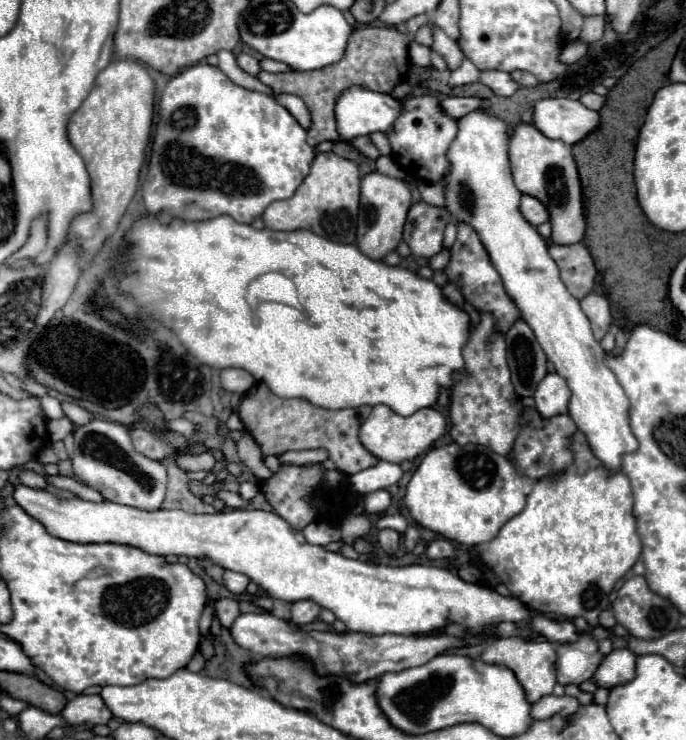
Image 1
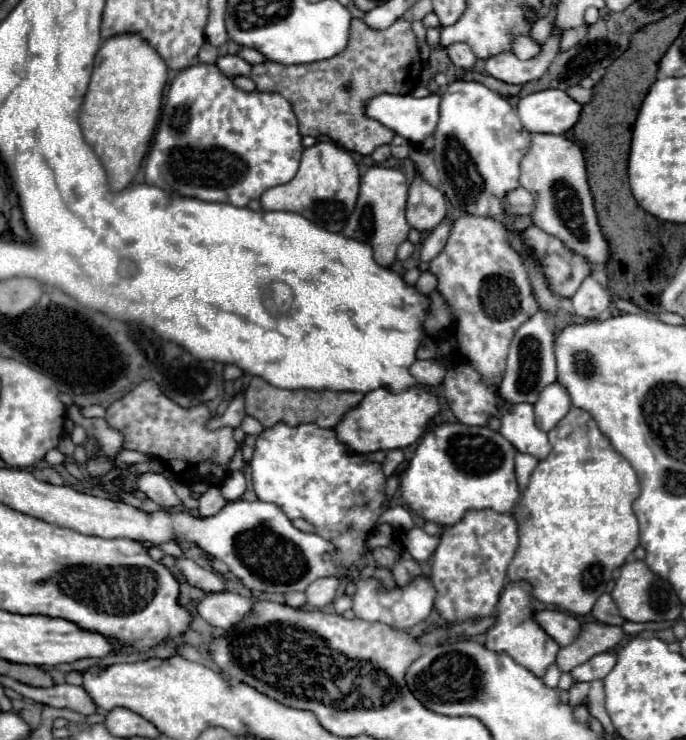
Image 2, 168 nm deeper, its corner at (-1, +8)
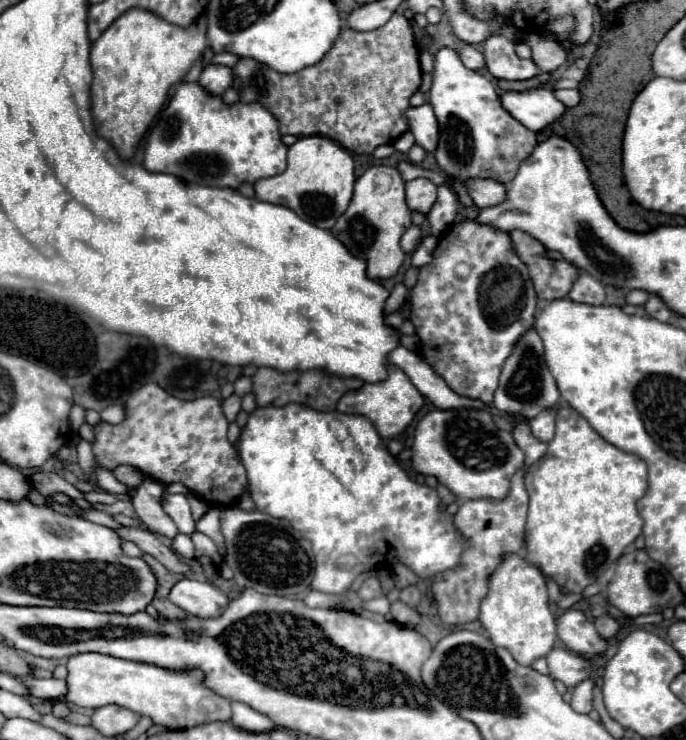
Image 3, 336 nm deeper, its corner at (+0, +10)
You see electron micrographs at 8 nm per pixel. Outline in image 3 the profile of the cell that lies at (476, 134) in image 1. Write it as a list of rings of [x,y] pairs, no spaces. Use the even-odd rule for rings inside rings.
[[[441,48],[433,56],[433,84],[429,102],[441,126],[435,158],[451,180],[465,182],[467,178],[491,178],[511,182],[519,164],[531,156],[537,146],[535,132],[527,130],[501,104],[495,86],[475,70],[469,70],[451,48]]]

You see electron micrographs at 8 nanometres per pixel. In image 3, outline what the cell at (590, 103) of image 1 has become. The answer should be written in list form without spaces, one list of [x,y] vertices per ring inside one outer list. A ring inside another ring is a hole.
[[[557,90],[557,92],[555,92],[555,96],[557,96],[557,100],[559,100],[559,102],[563,102],[567,108],[577,106],[577,104],[579,104],[579,100],[581,100],[577,90]]]

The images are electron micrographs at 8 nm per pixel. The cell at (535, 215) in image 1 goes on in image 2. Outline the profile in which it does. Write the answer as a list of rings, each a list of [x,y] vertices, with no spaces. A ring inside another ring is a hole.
[[[516,188],[516,190],[512,190],[512,194],[506,194],[504,204],[508,206],[508,210],[522,214],[522,216],[532,214],[532,210],[534,210],[534,198],[524,188]]]

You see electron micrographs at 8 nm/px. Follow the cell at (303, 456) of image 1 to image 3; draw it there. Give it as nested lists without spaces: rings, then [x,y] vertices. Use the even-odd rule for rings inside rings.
[[[393,364],[387,366],[387,378],[383,382],[375,382],[375,384],[363,384],[359,390],[351,390],[347,392],[339,404],[337,410],[345,412],[345,414],[361,414],[367,416],[381,438],[391,440],[395,436],[399,436],[409,422],[413,420],[413,416],[417,414],[417,410],[423,406],[423,396],[419,394],[419,390],[411,384],[411,380],[405,376],[405,372]]]

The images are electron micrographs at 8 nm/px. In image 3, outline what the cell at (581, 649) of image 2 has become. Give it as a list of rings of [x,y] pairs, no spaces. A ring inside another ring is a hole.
[[[605,614],[605,616],[599,616],[599,618],[595,618],[595,628],[597,628],[597,632],[603,636],[603,638],[613,638],[615,634],[617,634],[617,630],[619,630],[619,622],[613,618],[613,616],[609,616],[609,614]]]

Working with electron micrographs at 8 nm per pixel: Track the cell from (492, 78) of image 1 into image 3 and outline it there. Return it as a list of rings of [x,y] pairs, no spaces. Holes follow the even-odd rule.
[[[489,36],[483,42],[483,54],[489,72],[499,80],[529,80],[539,74],[533,60],[521,60],[515,54],[515,42],[507,36]]]

